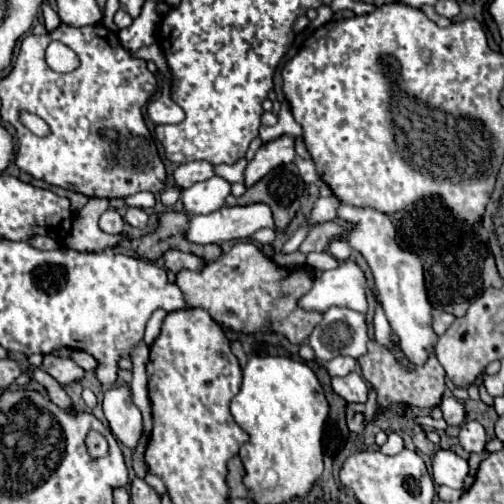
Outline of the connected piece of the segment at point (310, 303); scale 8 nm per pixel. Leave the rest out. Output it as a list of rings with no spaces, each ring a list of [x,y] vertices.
[[[352,259],[338,265],[334,271],[324,271],[314,279],[312,289],[298,299],[298,307],[304,311],[324,313],[330,307],[348,307],[358,313],[366,313],[366,277]]]

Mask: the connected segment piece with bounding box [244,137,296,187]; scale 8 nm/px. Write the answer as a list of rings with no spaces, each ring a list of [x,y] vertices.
[[[280,137],[272,143],[262,145],[254,159],[244,169],[244,187],[252,187],[258,183],[266,173],[270,173],[278,165],[286,165],[294,161],[294,141],[292,137]]]

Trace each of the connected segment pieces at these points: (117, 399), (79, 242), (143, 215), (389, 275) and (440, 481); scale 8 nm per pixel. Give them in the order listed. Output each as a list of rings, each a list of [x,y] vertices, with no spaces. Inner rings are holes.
[[[128,385],[110,387],[104,393],[104,415],[114,437],[134,449],[142,435],[142,413],[134,405]]]
[[[90,199],[72,223],[72,231],[66,237],[66,245],[76,251],[104,251],[122,241],[122,235],[104,233],[98,227],[98,219],[108,209],[108,199]]]
[[[126,209],[124,213],[124,219],[132,225],[132,227],[138,227],[138,229],[144,229],[148,225],[148,211],[144,209]]]
[[[340,203],[338,217],[352,225],[348,243],[354,251],[358,251],[366,259],[368,267],[372,269],[384,313],[392,325],[392,331],[400,339],[402,351],[412,363],[422,365],[428,359],[428,349],[434,349],[438,337],[432,331],[432,305],[424,289],[424,271],[422,271],[420,259],[404,251],[396,243],[394,239],[396,229],[392,227],[392,221],[388,219],[388,215],[376,209],[360,209],[360,207],[350,207]]]
[[[438,451],[432,463],[432,477],[436,485],[448,485],[452,489],[464,489],[464,477],[468,475],[466,459],[458,457],[454,451]]]

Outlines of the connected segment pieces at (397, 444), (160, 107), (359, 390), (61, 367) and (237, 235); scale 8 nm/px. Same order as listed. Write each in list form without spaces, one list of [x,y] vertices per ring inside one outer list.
[[[390,433],[388,435],[388,441],[380,447],[380,451],[382,453],[386,453],[386,455],[396,455],[396,453],[400,453],[400,449],[404,447],[404,441],[402,441],[402,437],[400,435],[396,435],[396,433]]]
[[[168,93],[152,99],[146,113],[154,123],[180,123],[184,119],[184,111],[168,97]]]
[[[350,373],[346,377],[334,377],[332,379],[332,389],[344,397],[348,403],[364,403],[368,387],[364,379],[358,373]]]
[[[44,355],[44,363],[40,365],[40,369],[50,373],[62,385],[80,381],[84,377],[84,371],[72,359],[60,359],[54,355]]]
[[[264,203],[248,207],[220,207],[208,215],[188,217],[186,239],[198,245],[246,239],[262,227],[274,227],[272,211]]]

